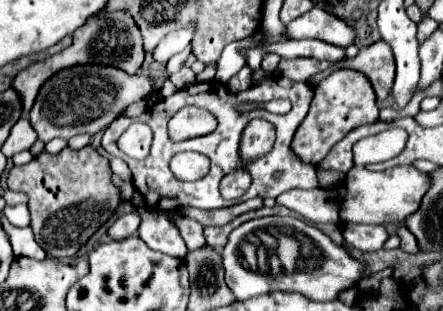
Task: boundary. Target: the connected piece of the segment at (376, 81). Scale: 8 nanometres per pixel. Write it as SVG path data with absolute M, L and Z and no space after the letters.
M380 40L368 48L360 48L358 56L350 58L344 66L356 68L368 76L368 80L374 86L378 104L382 106L382 102L391 93L395 79L396 65L390 46L384 40Z

